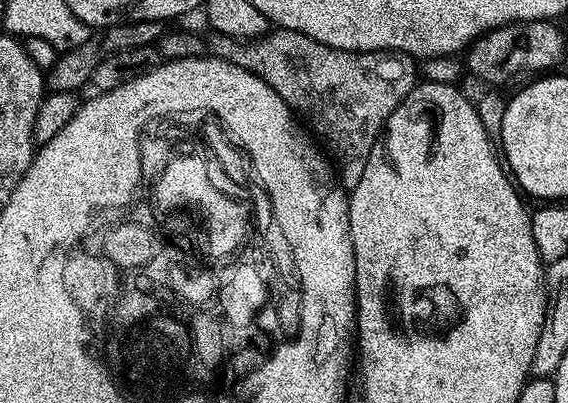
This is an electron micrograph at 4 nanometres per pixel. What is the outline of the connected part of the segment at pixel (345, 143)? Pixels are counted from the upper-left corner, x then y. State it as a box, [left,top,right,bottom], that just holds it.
[207,28,419,188]

